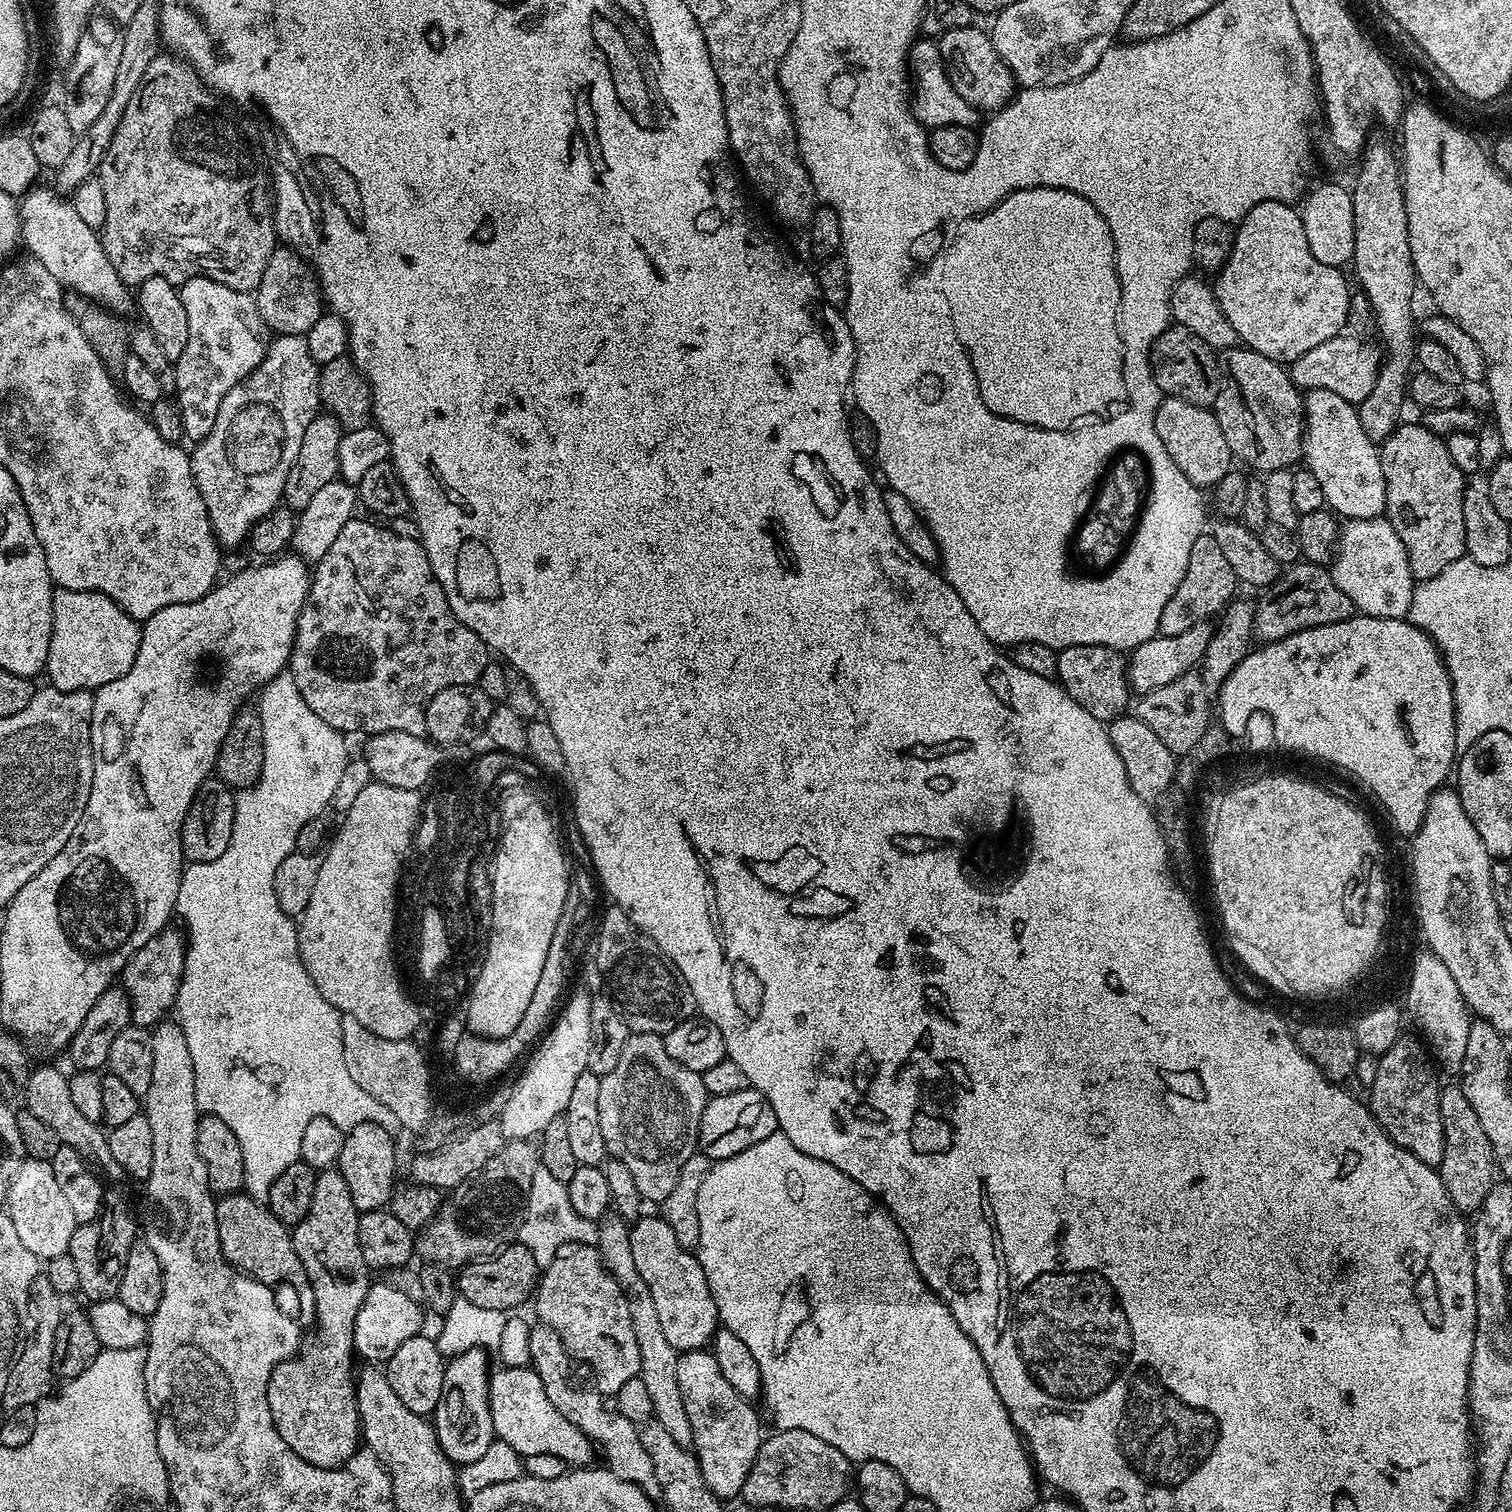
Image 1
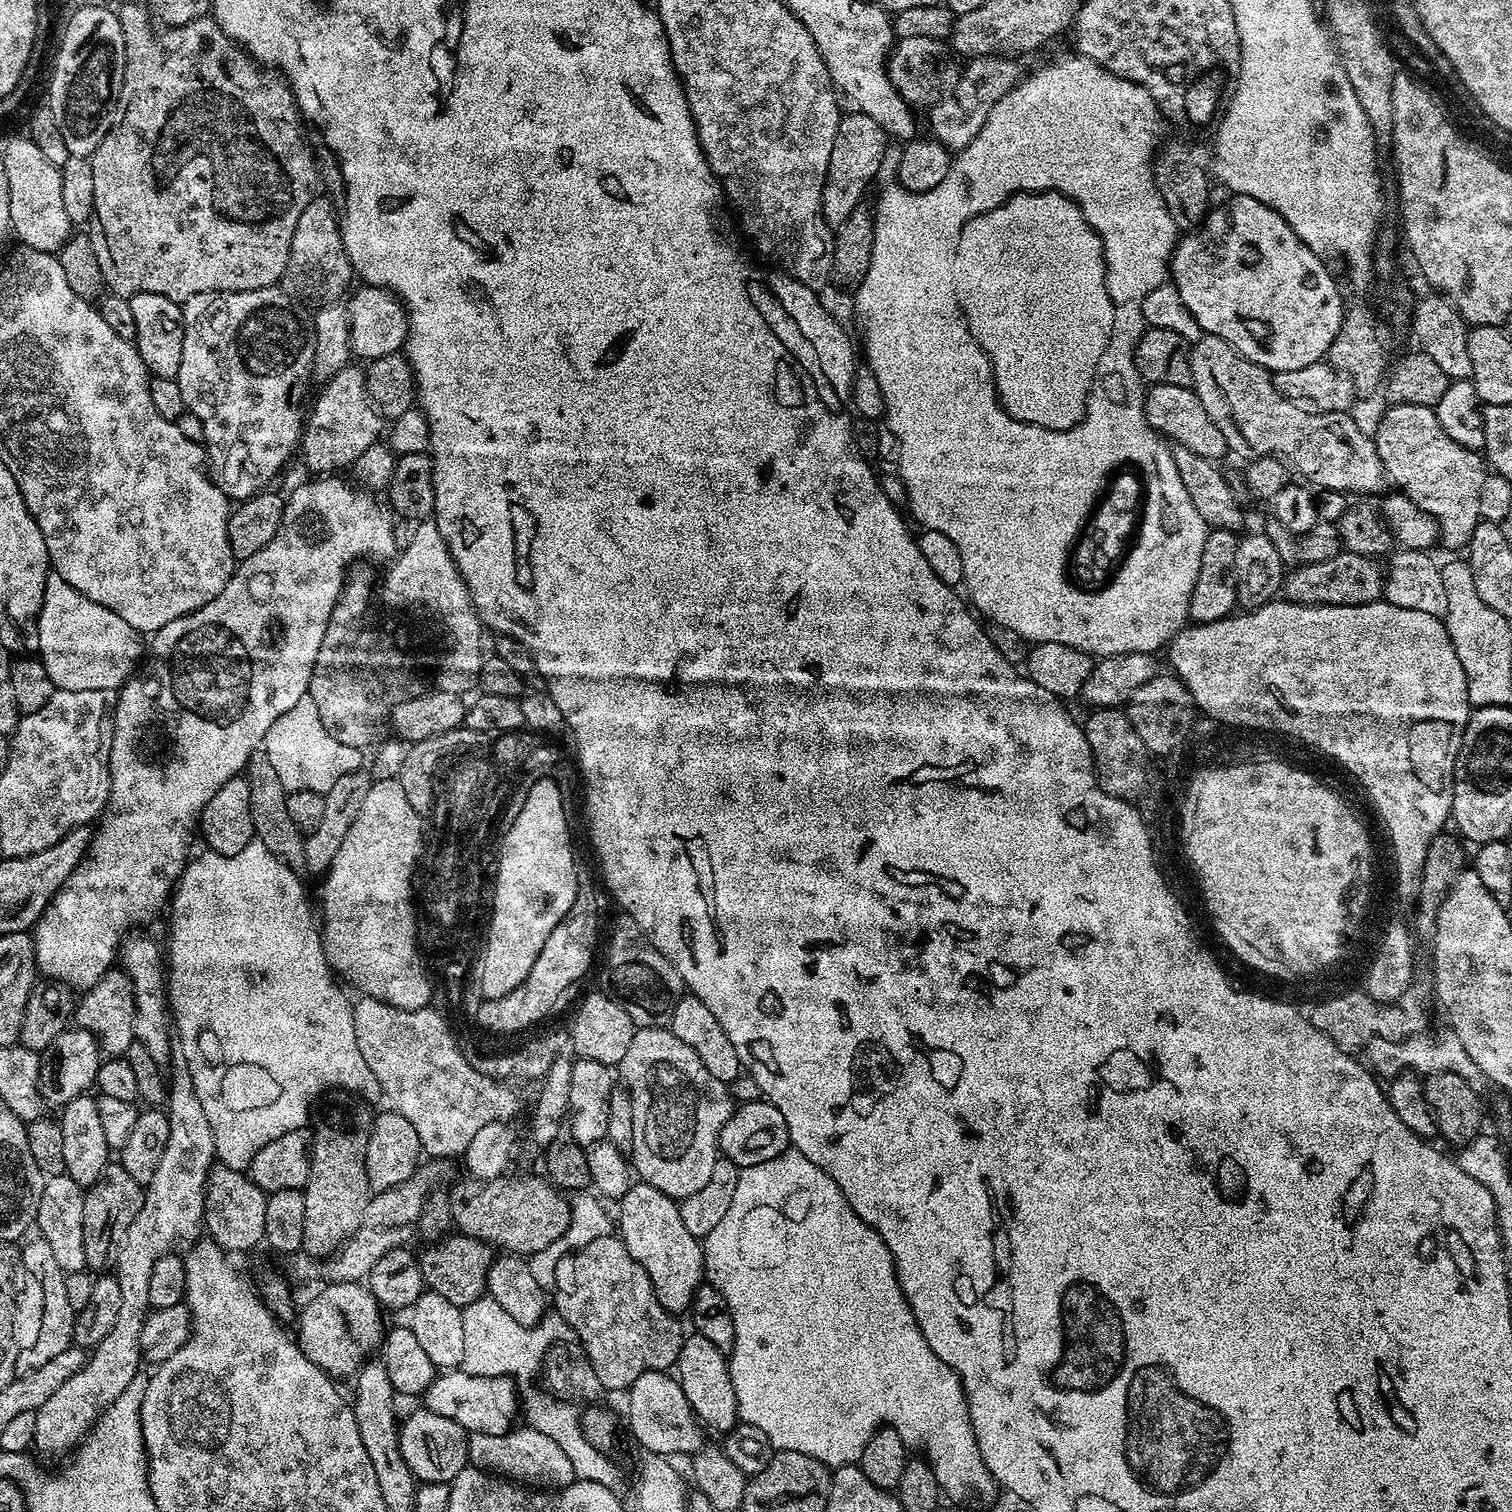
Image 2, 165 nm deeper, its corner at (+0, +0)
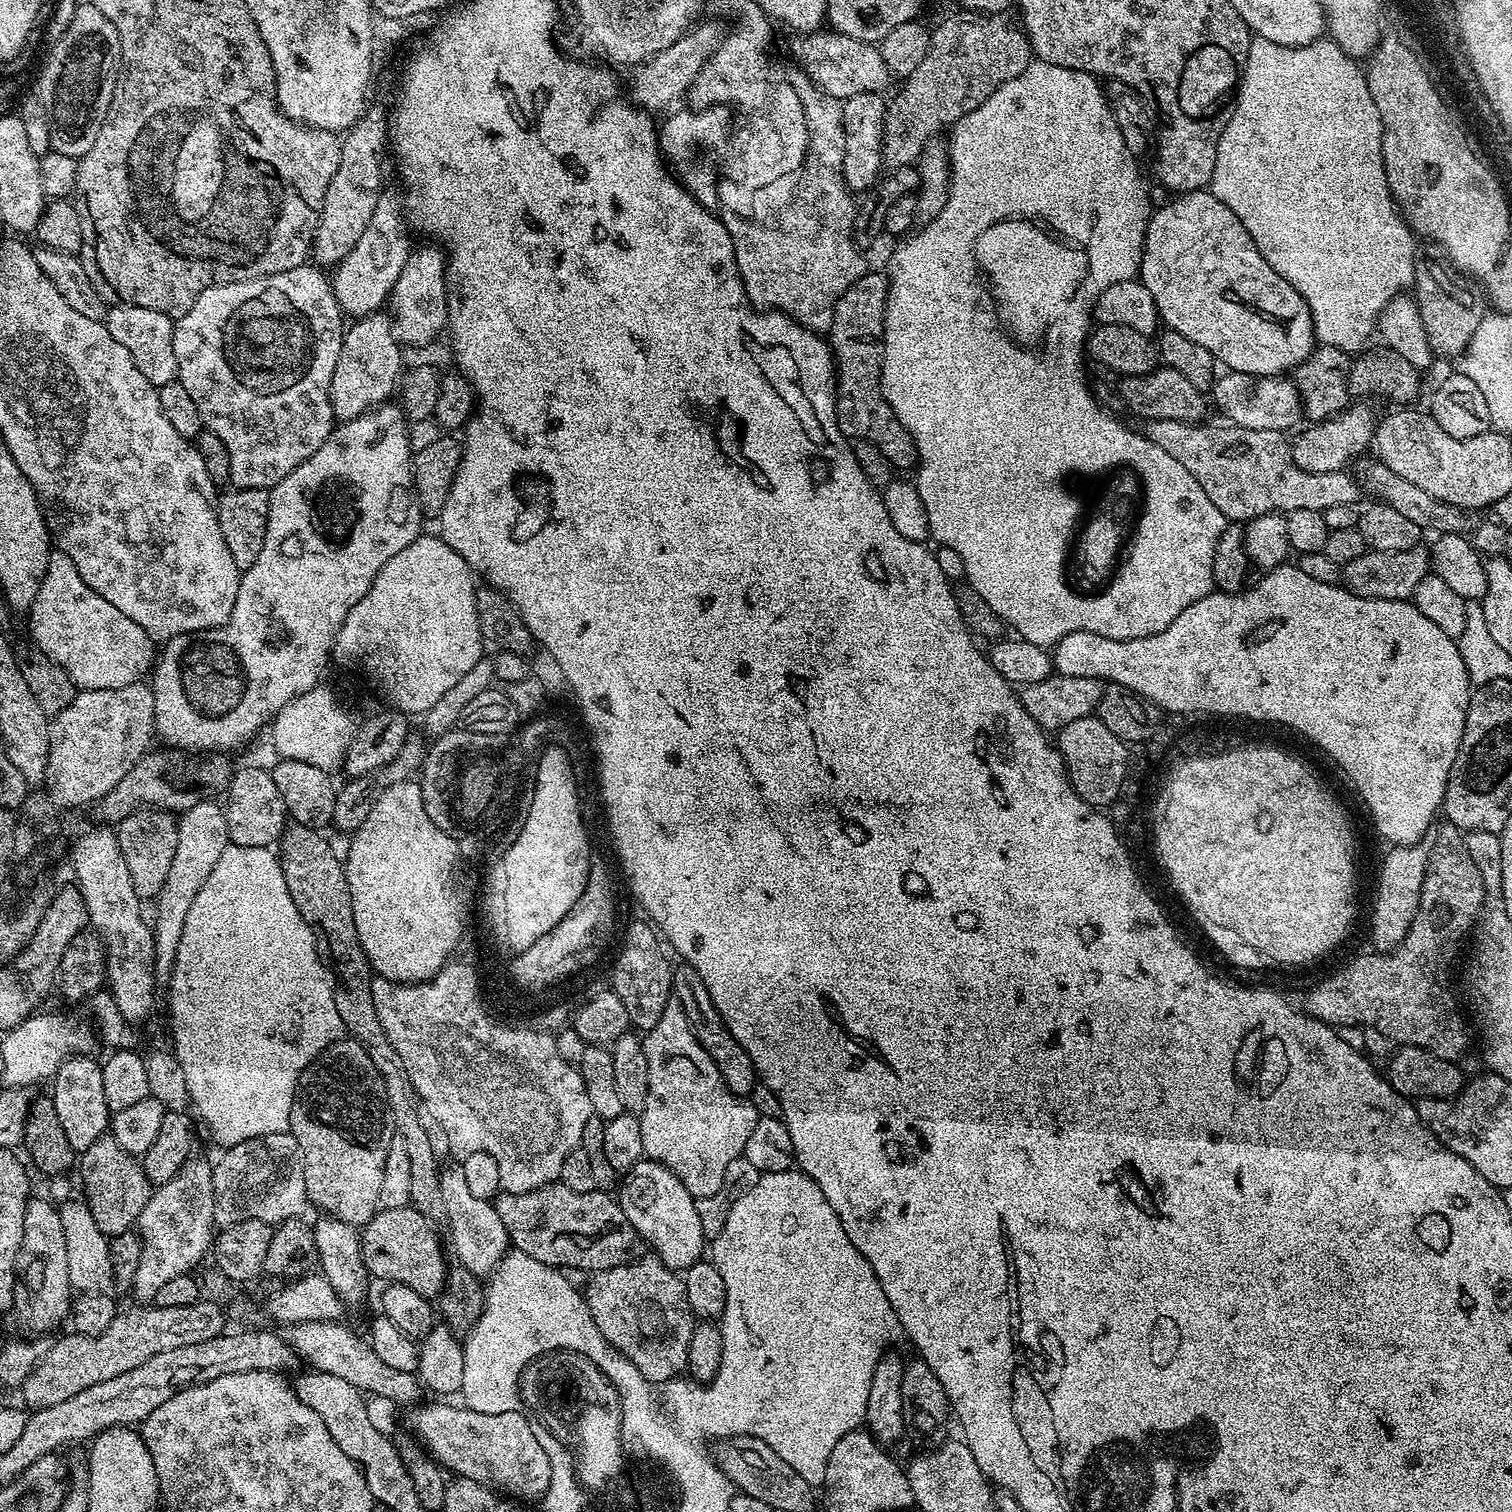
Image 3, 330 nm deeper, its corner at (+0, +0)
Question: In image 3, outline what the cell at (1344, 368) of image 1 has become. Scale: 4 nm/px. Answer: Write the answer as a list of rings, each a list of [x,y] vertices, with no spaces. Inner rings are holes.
[[[1225,371],[1217,375],[1210,389],[1210,400],[1215,411],[1217,408],[1225,416],[1223,419],[1237,428],[1278,430],[1287,433],[1288,428],[1295,429],[1295,424],[1304,416],[1304,402],[1300,399],[1300,392],[1296,389],[1295,383],[1283,375],[1255,376]]]

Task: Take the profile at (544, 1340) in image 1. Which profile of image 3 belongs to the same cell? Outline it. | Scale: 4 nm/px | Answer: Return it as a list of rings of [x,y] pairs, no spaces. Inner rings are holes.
[[[463,1167],[440,1168],[442,1202],[446,1202],[446,1229],[452,1235],[452,1248],[456,1251],[459,1267],[470,1270],[479,1278],[487,1277],[499,1266],[510,1248],[508,1228],[498,1218],[495,1203],[477,1198],[466,1183]]]

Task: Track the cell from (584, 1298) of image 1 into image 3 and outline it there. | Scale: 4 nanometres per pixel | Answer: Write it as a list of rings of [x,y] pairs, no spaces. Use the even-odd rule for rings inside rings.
[[[648,1254],[645,1260],[638,1260],[595,1273],[587,1281],[586,1299],[594,1318],[594,1326],[598,1326],[609,1348],[616,1349],[630,1362],[634,1362],[638,1371],[653,1385],[662,1386],[668,1380],[677,1379],[687,1369],[686,1350],[690,1350],[694,1317],[686,1298],[683,1275],[667,1268],[655,1254]]]

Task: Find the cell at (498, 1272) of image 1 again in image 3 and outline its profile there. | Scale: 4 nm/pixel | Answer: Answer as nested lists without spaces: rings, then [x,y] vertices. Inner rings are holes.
[[[380,1208],[360,1232],[360,1249],[369,1277],[388,1284],[410,1286],[418,1294],[439,1297],[444,1289],[449,1265],[444,1264],[444,1248],[436,1237],[437,1229],[417,1208]]]

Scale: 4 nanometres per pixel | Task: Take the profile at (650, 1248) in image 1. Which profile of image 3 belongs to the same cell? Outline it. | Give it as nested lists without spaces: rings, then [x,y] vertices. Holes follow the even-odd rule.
[[[641,1158],[629,1172],[623,1173],[619,1188],[622,1214],[630,1218],[630,1226],[634,1226],[637,1237],[652,1247],[649,1249],[667,1268],[689,1268],[705,1255],[706,1237],[698,1219],[696,1197],[682,1186],[682,1182],[678,1182],[678,1178],[674,1178],[674,1174],[670,1174],[670,1170],[666,1170],[666,1166]]]

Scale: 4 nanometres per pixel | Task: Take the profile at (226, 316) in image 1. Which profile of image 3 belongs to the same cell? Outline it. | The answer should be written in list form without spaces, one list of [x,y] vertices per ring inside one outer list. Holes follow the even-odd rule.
[[[305,262],[289,272],[279,272],[273,276],[260,276],[256,280],[243,280],[210,286],[198,294],[194,306],[186,310],[176,321],[174,330],[174,358],[178,362],[176,375],[182,386],[186,386],[190,398],[198,405],[198,414],[204,420],[204,427],[209,432],[218,434],[226,451],[230,453],[230,484],[232,488],[267,488],[271,490],[286,474],[294,471],[299,464],[306,462],[322,442],[331,434],[334,427],[332,403],[330,402],[330,386],[334,378],[334,366],[338,366],[338,354],[342,350],[346,317],[340,310],[340,303],[332,289],[331,279],[323,276],[319,267]]]

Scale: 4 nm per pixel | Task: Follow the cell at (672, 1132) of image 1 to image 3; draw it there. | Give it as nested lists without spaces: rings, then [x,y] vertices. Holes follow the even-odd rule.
[[[675,998],[666,1002],[666,1010],[662,1010],[662,1018],[649,1032],[643,1033],[646,1067],[650,1069],[650,1086],[646,1094],[644,1111],[639,1113],[642,1130],[642,1146],[644,1156],[658,1162],[690,1190],[694,1197],[718,1194],[724,1181],[726,1166],[734,1162],[734,1158],[744,1155],[746,1138],[750,1138],[750,1130],[754,1130],[757,1114],[751,1099],[736,1096],[725,1086],[722,1074],[718,1074],[718,1066],[706,1054],[706,1050],[698,1042],[694,1030],[690,1026],[690,1018],[686,1018],[686,1010]]]

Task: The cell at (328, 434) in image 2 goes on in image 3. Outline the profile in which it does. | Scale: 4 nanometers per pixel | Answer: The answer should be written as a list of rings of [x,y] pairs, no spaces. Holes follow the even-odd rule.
[[[383,311],[371,313],[367,316],[359,317],[356,324],[347,329],[344,333],[342,350],[338,354],[338,366],[334,366],[334,378],[330,386],[330,402],[332,403],[332,414],[337,421],[343,422],[353,420],[362,414],[366,414],[372,408],[378,408],[389,399],[388,396],[397,391],[398,381],[402,376],[402,367],[400,368],[400,351],[402,345],[396,339],[396,333],[392,326],[391,315]]]

